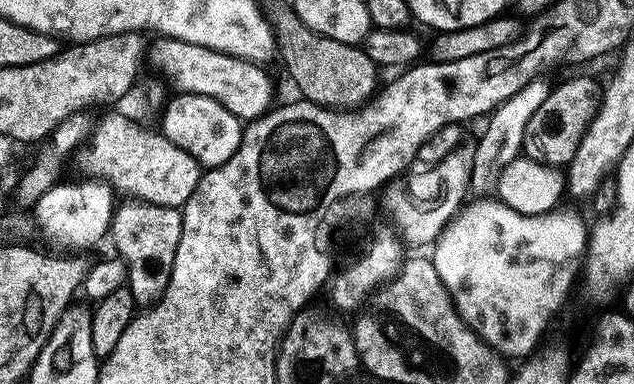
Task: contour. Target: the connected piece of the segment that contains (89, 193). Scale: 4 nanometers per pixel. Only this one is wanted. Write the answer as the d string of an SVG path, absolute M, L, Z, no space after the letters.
M64 180L45 191L45 195L41 195L33 205L35 217L40 225L48 229L53 236L60 237L71 245L95 245L102 237L104 240L111 228L111 215L117 204L116 194L107 181L87 180L91 181Z

